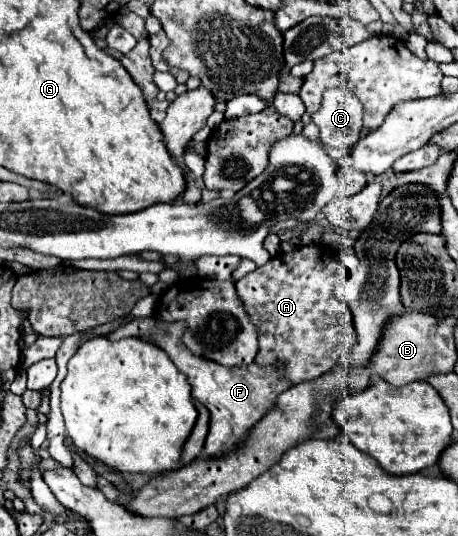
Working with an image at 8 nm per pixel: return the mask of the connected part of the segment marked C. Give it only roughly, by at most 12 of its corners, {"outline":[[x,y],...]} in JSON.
{"outline":[[329,88],[311,120],[323,144],[359,140],[363,106],[351,90]]}

